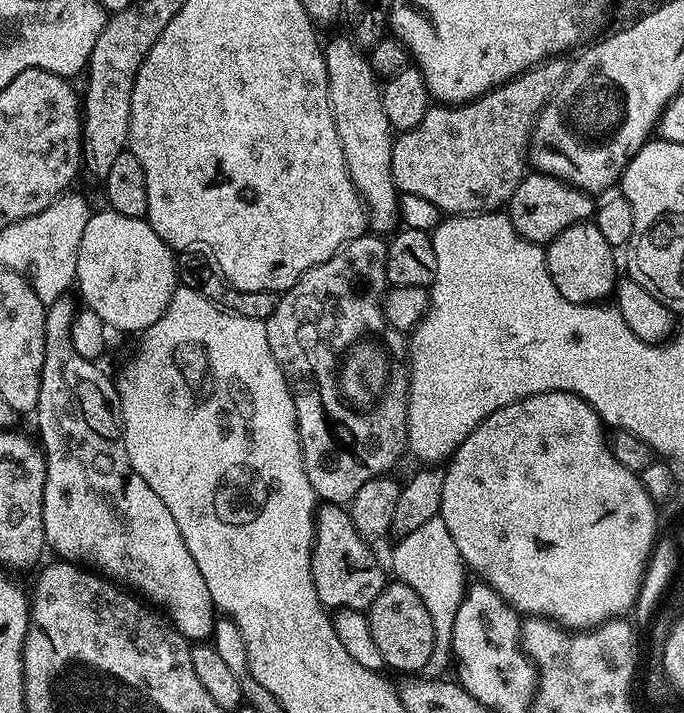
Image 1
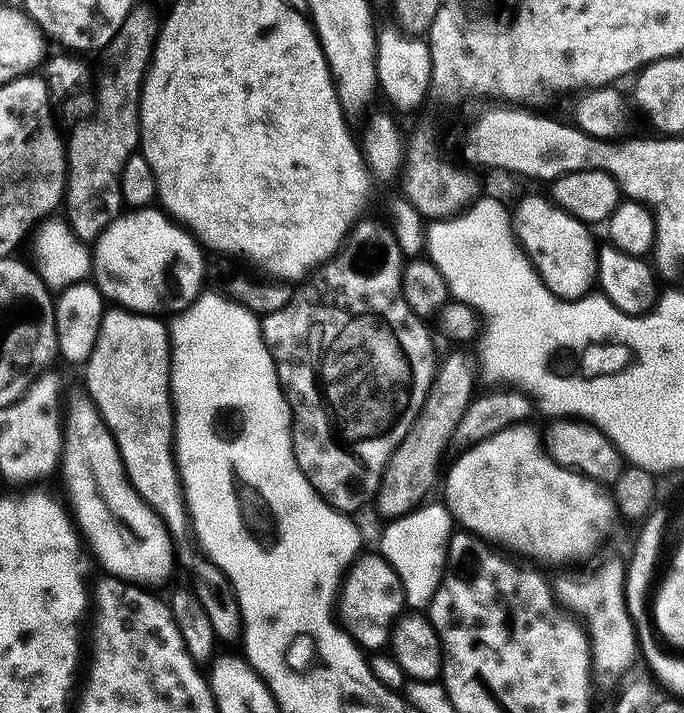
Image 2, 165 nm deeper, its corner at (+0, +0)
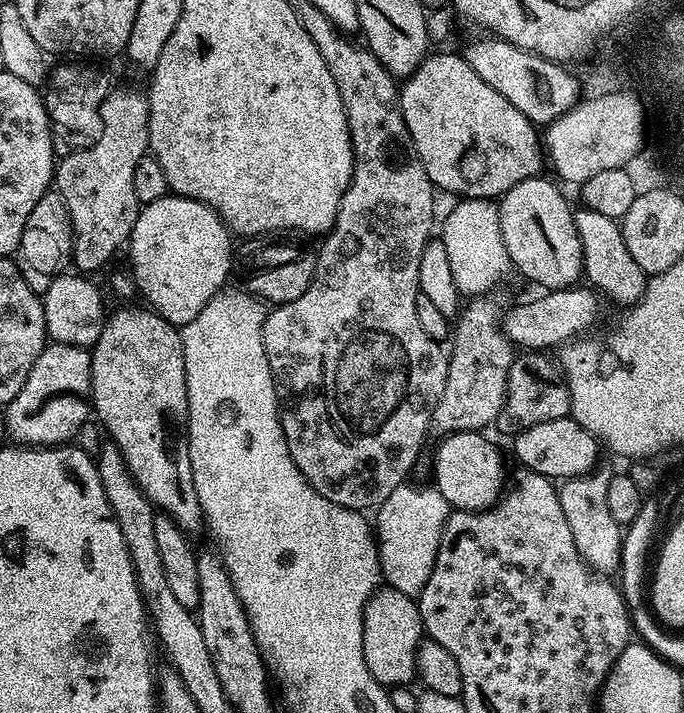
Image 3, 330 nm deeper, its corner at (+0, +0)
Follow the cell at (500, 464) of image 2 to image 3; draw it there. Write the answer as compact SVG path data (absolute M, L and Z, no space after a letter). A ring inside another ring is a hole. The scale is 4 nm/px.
M453 432L445 435L436 452L434 486L456 510L491 508L505 491L504 460L500 452L480 432Z

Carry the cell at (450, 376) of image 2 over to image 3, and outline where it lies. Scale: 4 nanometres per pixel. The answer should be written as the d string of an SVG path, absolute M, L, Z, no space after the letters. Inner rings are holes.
M485 294L469 299L467 303L468 309L461 314L460 325L457 328L455 325L454 335L450 340L452 348L450 347L448 358L446 386L442 390L442 398L438 398L438 406L432 415L432 428L440 431L440 434L484 430L487 424L501 419L508 398L508 375L514 359L514 345L502 327L500 300L496 294Z

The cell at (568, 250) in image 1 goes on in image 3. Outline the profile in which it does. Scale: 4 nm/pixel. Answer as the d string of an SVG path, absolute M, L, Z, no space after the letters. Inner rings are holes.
M531 176L499 197L502 242L513 269L517 273L520 271L530 283L537 284L540 290L570 288L579 281L576 279L581 279L584 270L574 208L550 181L544 179Z

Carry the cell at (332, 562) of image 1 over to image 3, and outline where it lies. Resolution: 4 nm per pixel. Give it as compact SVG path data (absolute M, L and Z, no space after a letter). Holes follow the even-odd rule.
M381 586L372 593L364 607L362 654L366 658L370 674L374 674L378 683L389 689L411 685L411 680L415 681L418 676L416 655L425 636L420 605L413 597L387 586Z

